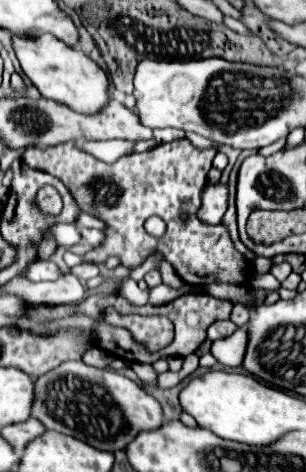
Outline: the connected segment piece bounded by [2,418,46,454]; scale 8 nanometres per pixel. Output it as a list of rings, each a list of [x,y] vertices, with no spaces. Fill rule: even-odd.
[[[30,418],[22,424],[10,424],[6,428],[2,428],[2,436],[6,436],[6,440],[10,440],[10,444],[14,444],[14,450],[20,454],[34,438],[42,436],[46,432],[44,424],[40,424],[38,418]]]

